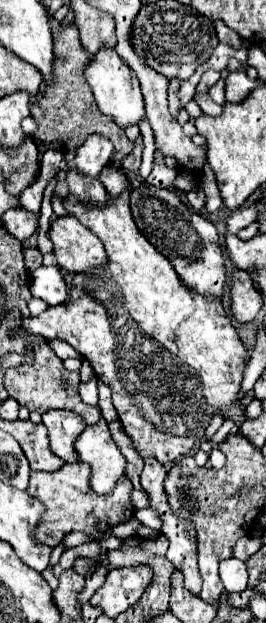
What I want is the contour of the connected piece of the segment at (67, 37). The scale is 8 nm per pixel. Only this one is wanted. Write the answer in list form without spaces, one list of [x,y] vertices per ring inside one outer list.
[[[74,24],[58,28],[56,36],[54,36],[54,70],[52,70],[52,82],[46,84],[44,94],[40,94],[32,108],[30,114],[36,120],[38,128],[34,130],[32,138],[38,146],[38,154],[42,158],[46,146],[50,146],[52,142],[64,142],[68,146],[80,146],[82,140],[86,140],[86,136],[98,132],[102,136],[106,136],[108,140],[112,140],[114,144],[114,166],[120,168],[120,162],[124,156],[128,156],[134,148],[134,144],[126,138],[124,130],[108,116],[104,116],[96,102],[94,96],[90,92],[90,86],[86,84],[84,76],[82,76],[82,68],[86,66],[86,60],[90,58],[88,52],[82,48],[80,40],[78,40],[78,32],[74,32]]]

